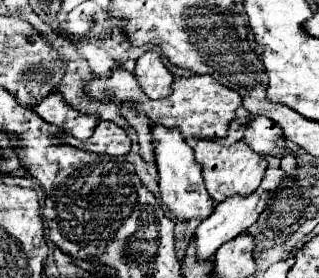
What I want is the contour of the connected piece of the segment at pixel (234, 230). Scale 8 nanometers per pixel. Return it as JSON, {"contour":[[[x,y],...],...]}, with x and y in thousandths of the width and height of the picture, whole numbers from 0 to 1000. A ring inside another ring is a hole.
{"contour":[[[828,687],[828,694],[771,701],[771,709],[734,701],[683,730],[671,745],[671,766],[646,781],[608,838],[621,932],[627,939],[652,932],[658,917],[677,910],[690,881],[734,860],[740,845],[771,831],[790,802],[803,802],[809,773],[828,759],[840,730],[840,709],[846,709],[840,687]]]}

